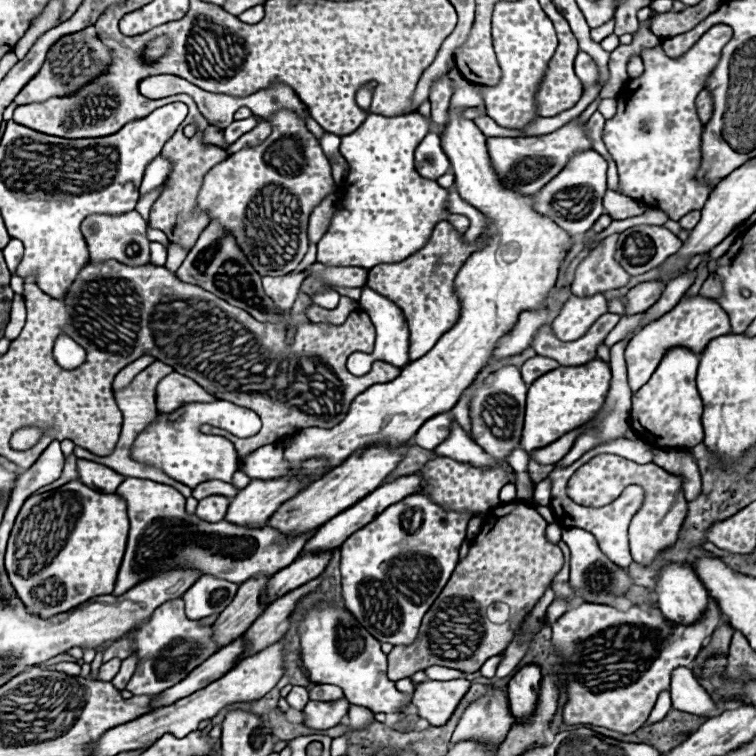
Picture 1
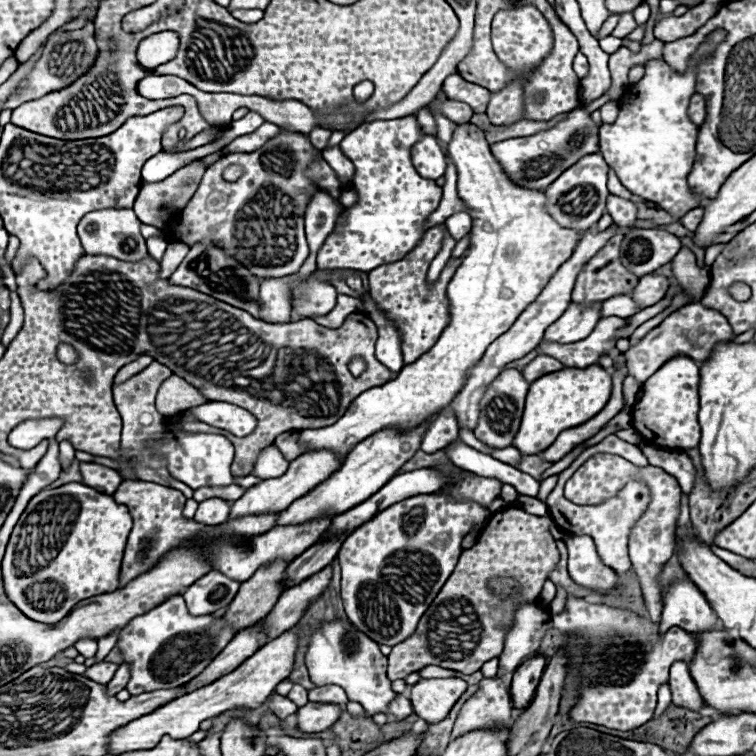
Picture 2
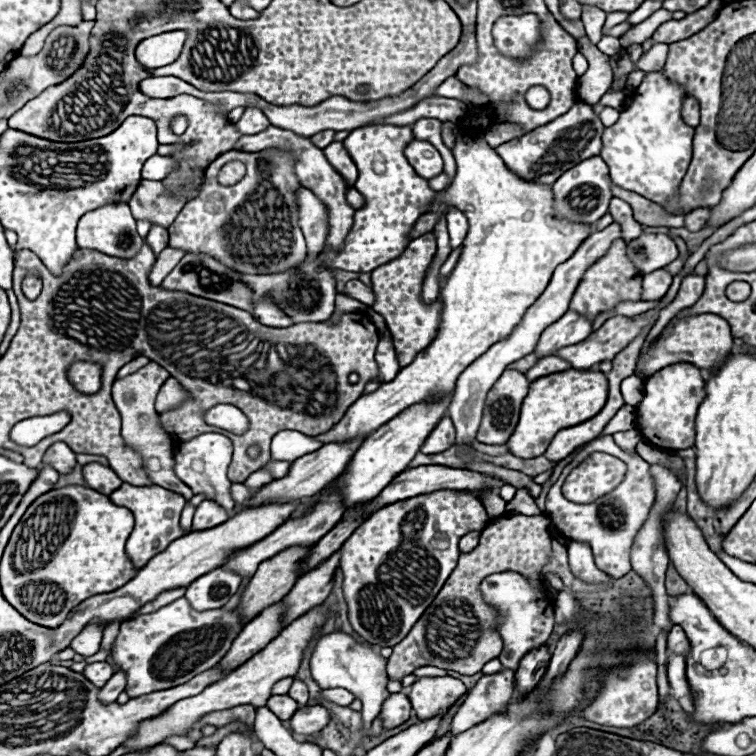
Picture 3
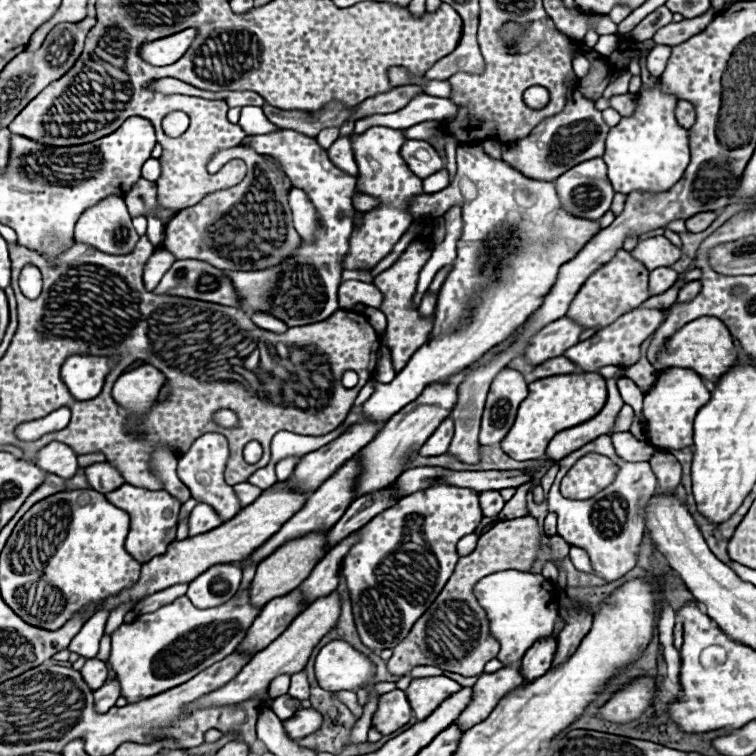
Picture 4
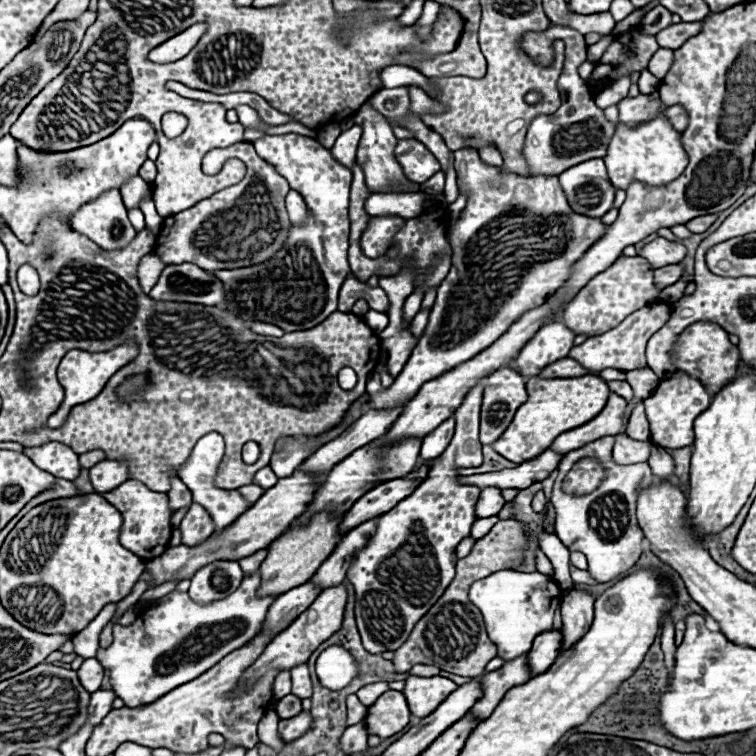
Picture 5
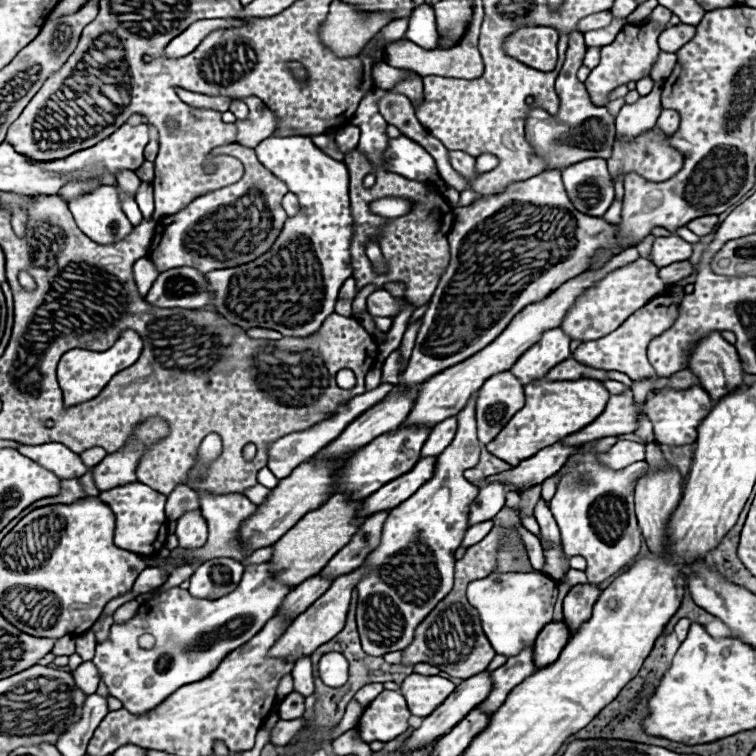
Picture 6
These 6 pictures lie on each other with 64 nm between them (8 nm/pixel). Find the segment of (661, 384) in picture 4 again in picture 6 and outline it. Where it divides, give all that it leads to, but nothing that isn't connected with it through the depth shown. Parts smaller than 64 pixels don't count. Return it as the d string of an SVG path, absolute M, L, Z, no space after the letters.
M700 386L694 388L686 388L686 390L672 390L666 388L658 394L652 394L646 404L644 404L644 412L648 414L652 426L654 426L654 438L658 444L668 444L668 446L684 446L684 444L692 444L696 440L696 428L700 424L700 420L710 412L710 408L714 406L712 398L708 396L708 392Z

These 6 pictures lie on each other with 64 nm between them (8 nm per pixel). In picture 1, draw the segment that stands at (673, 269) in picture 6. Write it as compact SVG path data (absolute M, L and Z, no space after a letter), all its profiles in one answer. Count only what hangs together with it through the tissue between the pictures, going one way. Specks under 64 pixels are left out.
M656 280L642 282L642 284L634 286L634 288L630 288L628 294L624 296L626 298L624 316L634 316L634 314L640 314L640 312L648 310L660 298L662 290L664 290L664 284L656 282Z

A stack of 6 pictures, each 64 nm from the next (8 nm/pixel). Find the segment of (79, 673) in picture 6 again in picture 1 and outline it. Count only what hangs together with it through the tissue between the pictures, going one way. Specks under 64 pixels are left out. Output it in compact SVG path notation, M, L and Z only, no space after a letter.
M112 658L108 662L102 664L100 672L98 672L98 680L112 680L116 674L118 674L118 668L120 668L120 658Z

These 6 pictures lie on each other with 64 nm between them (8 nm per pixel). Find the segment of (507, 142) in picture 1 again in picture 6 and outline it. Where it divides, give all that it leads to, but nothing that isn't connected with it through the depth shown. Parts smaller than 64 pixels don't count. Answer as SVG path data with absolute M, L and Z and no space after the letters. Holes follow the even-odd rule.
M613 18L613 20L615 20L614 24L610 24L608 28L586 32L584 36L579 31L569 33L566 62L560 70L558 80L556 80L562 112L558 110L556 116L550 116L542 108L534 108L526 118L526 140L532 146L534 156L538 156L546 162L546 170L562 170L570 164L576 164L578 160L588 160L590 156L608 158L612 152L614 134L616 134L614 116L608 114L606 106L590 104L590 96L586 92L586 86L576 78L576 72L583 65L587 51L586 46L606 46L606 44L612 43L626 24L625 18ZM584 40L586 40L586 46Z

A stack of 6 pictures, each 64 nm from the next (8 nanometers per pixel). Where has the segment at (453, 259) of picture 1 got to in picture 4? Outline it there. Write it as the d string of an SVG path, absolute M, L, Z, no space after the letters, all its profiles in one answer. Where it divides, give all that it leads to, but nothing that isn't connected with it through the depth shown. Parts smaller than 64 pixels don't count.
M416 240L412 242L402 254L400 258L386 270L382 270L376 278L374 278L374 286L382 292L382 306L378 310L382 310L388 318L388 328L382 334L382 340L386 342L386 346L392 350L392 362L394 362L394 370L400 372L406 362L410 360L410 356L426 342L426 338L430 336L430 328L434 324L434 318L422 318L420 310L414 308L412 298L416 294L416 284L418 284L418 274L422 270L422 266L428 262L430 254L432 254L432 244L426 240Z

